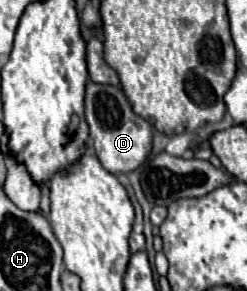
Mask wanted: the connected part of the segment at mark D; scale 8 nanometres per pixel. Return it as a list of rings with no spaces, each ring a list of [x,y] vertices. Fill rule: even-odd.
[[[87,83],[85,117],[89,123],[89,137],[101,165],[111,173],[129,173],[137,169],[151,151],[151,125],[133,113],[121,87]]]

